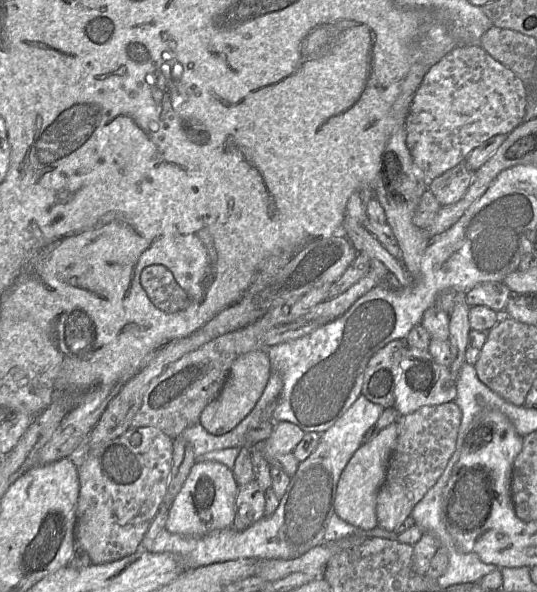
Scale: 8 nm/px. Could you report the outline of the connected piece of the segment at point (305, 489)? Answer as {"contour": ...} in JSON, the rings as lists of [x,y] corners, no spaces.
{"contour":[[[360,395],[330,428],[320,434],[317,448],[300,462],[272,515],[264,516],[242,531],[230,527],[203,536],[180,535],[164,528],[157,534],[152,546],[146,549],[172,554],[184,569],[240,558],[291,560],[302,556],[324,542],[327,525],[335,514],[334,500],[340,475],[362,444],[364,434],[377,422],[383,410],[382,406]]]}

